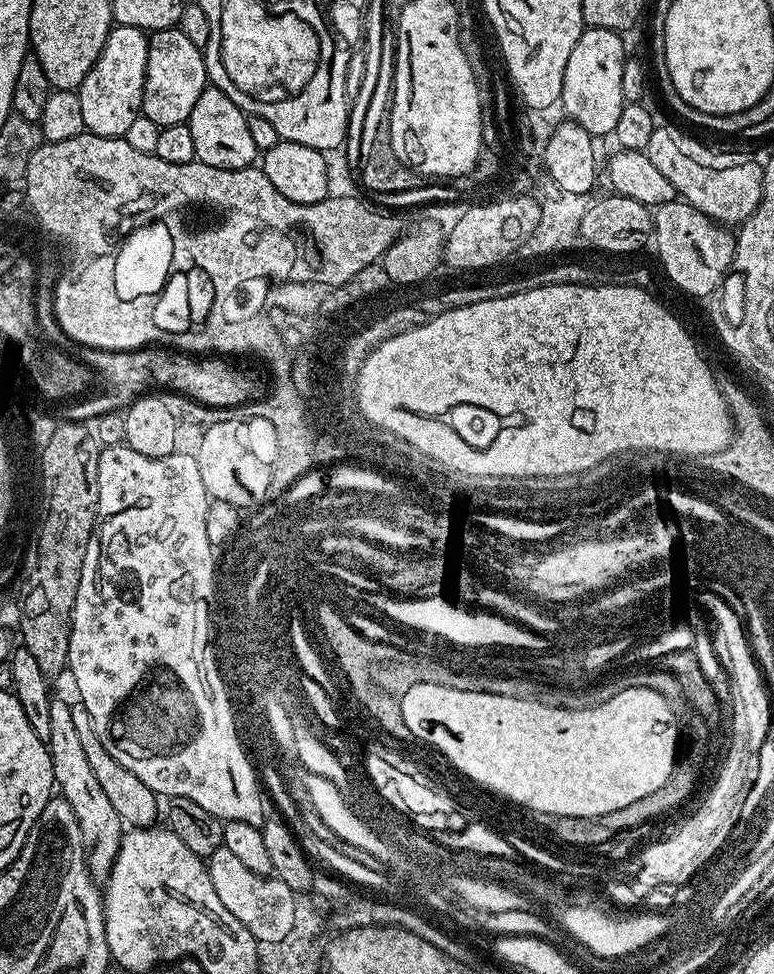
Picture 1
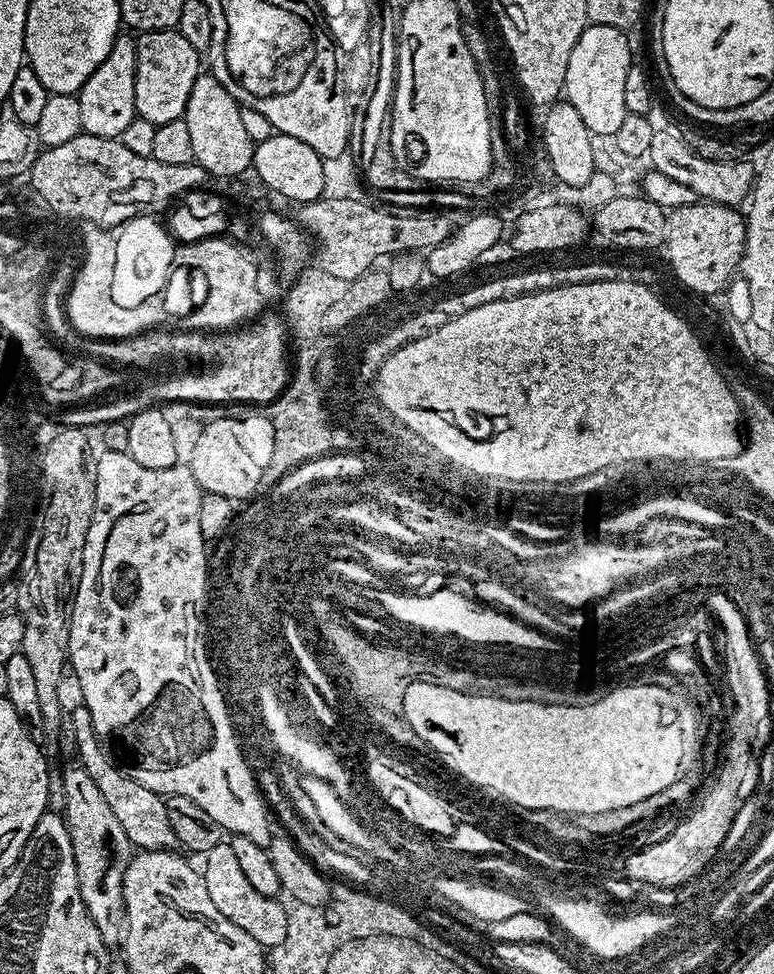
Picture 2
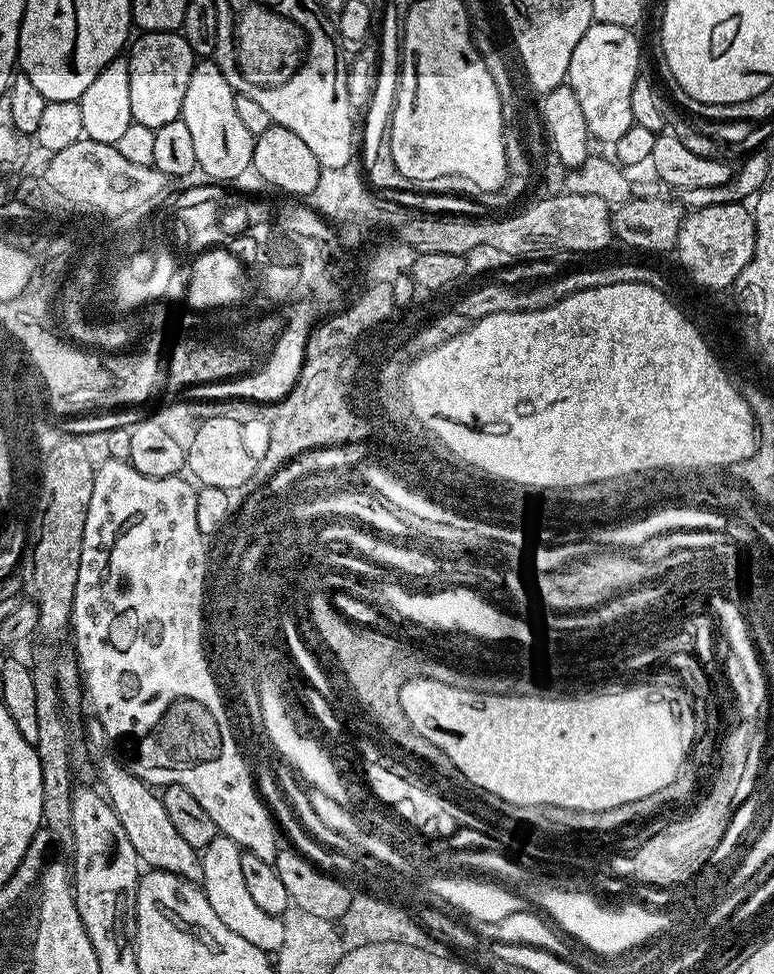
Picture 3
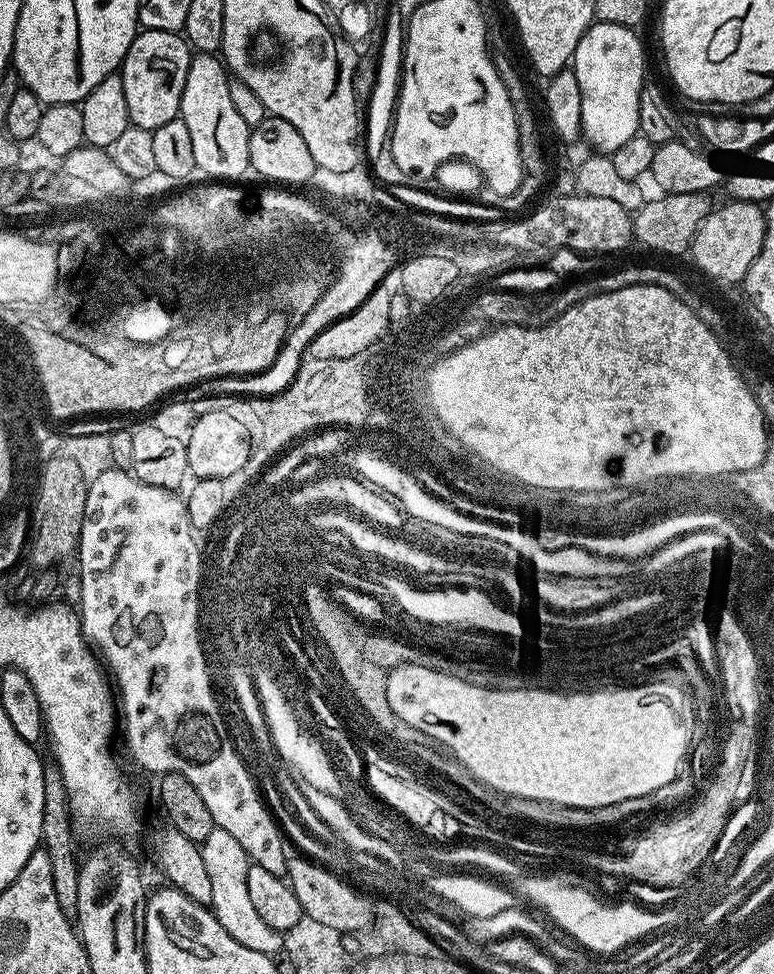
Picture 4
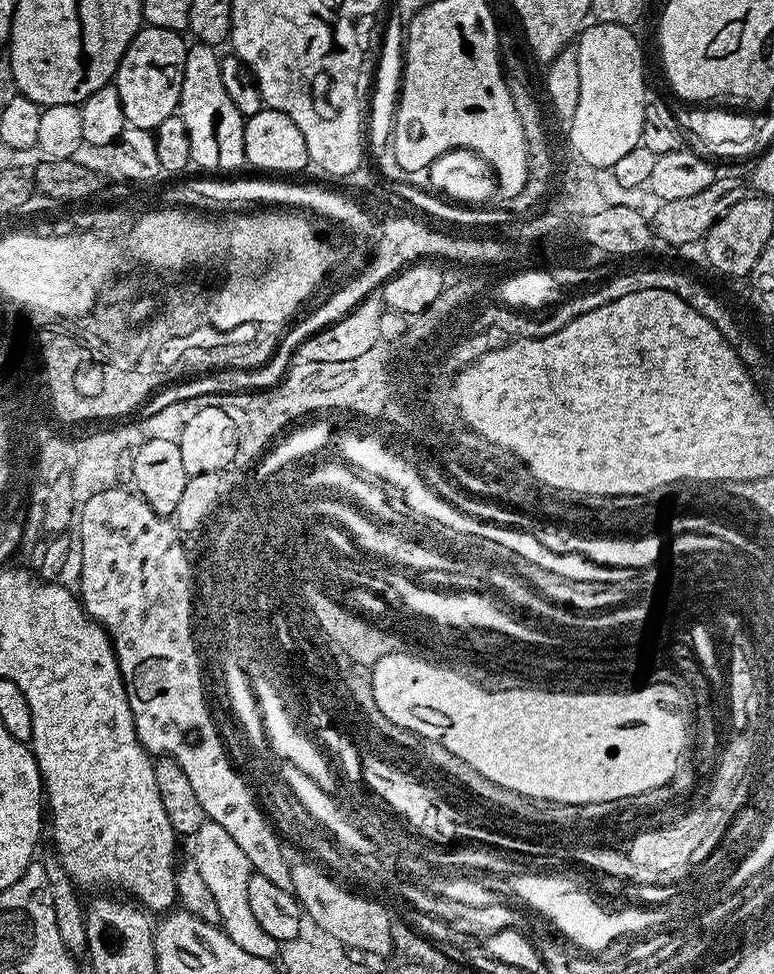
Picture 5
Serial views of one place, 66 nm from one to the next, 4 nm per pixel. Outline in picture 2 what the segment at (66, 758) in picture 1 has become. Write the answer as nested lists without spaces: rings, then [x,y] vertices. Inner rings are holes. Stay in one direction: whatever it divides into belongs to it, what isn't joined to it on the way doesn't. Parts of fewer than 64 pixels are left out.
[[[79,766],[65,767],[64,821],[70,830],[70,842],[74,846],[74,862],[78,870],[78,886],[82,902],[86,902],[90,918],[98,926],[105,944],[119,945],[124,931],[124,875],[134,855],[134,845],[126,838],[122,822],[110,810],[110,802],[94,783],[94,778]]]

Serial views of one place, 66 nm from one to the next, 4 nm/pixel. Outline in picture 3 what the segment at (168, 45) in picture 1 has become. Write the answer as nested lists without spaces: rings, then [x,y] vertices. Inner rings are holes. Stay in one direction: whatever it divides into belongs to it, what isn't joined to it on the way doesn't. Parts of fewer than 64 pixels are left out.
[[[179,31],[146,32],[137,37],[126,52],[130,70],[130,114],[135,123],[157,129],[166,126],[166,122],[181,119],[182,98],[186,98],[186,86],[198,58]]]

